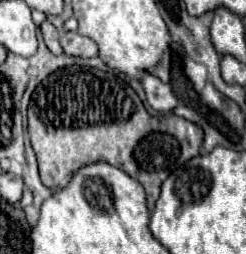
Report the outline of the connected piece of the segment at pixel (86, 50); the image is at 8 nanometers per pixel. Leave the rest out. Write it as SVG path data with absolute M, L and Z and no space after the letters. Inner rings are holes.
M63 32L61 34L61 46L67 56L77 58L93 58L97 56L97 44L77 32Z

